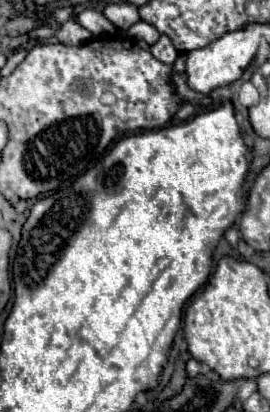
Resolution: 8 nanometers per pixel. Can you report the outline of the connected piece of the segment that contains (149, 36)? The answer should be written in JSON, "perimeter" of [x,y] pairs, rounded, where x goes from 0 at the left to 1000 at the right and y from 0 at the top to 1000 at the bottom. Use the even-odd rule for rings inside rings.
{"perimeter":[[[526,49],[504,53],[496,63],[481,63],[481,73],[467,83],[489,97],[541,97],[548,107],[585,102],[585,92],[593,92],[593,78],[570,63],[556,63],[548,53],[526,53]]]}

